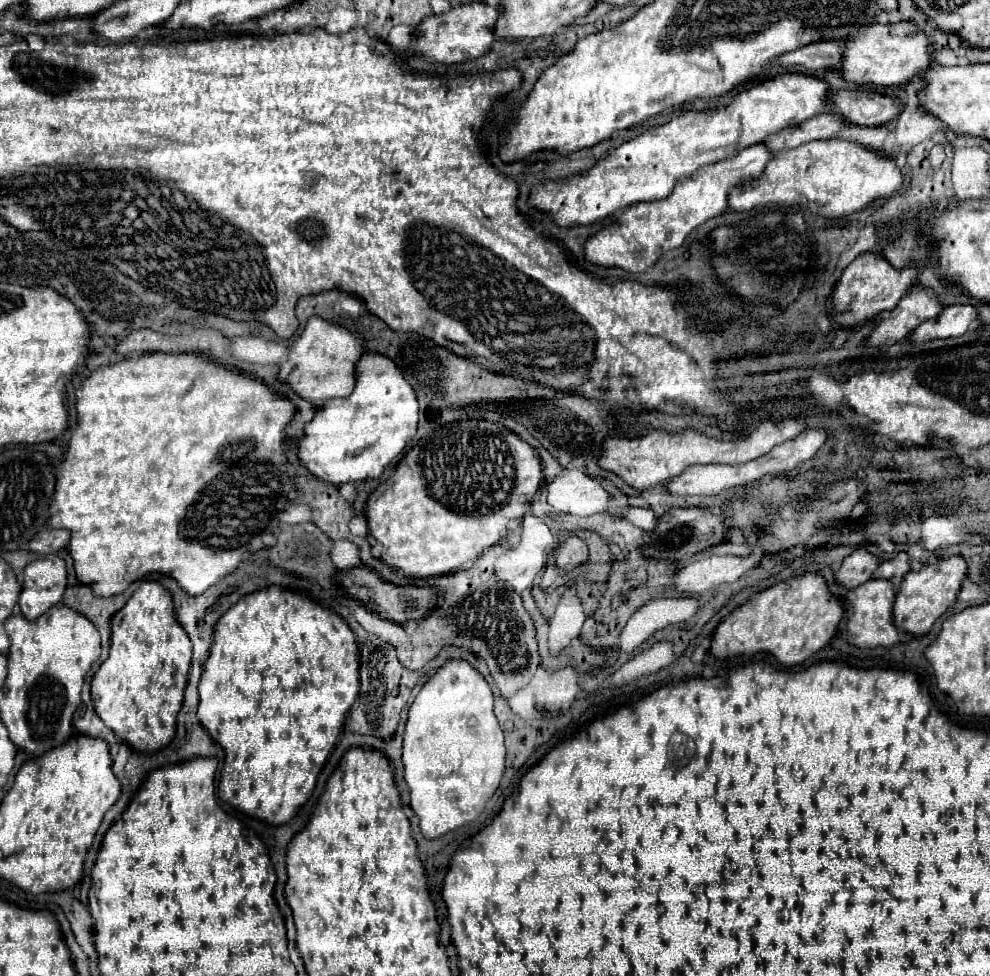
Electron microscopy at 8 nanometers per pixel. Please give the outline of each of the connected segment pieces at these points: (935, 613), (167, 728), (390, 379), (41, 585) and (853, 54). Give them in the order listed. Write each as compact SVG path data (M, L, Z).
M952 556L948 560L940 560L936 564L926 564L920 570L910 570L896 594L892 618L894 626L902 632L924 636L930 632L932 624L956 602L956 596L962 588L962 580L966 578L966 562L962 556Z
M142 582L140 588L126 602L122 612L114 614L110 656L96 670L90 686L94 714L114 732L120 742L126 742L132 750L152 754L168 746L176 732L176 716L182 708L184 688L188 682L188 670L192 660L192 642L186 630L174 616L174 604L170 604L168 592L156 582Z
M376 352L356 362L356 388L350 398L332 398L318 408L298 438L298 460L318 482L342 486L380 478L384 468L414 438L418 426L418 400L412 386L390 358Z
M50 554L38 558L24 568L22 594L18 598L20 612L26 620L36 620L52 606L60 604L66 590L66 564L60 556Z
M914 22L898 24L872 24L852 32L844 40L842 62L838 70L844 80L854 84L876 84L876 86L902 86L930 66L928 60L928 36L916 28Z

